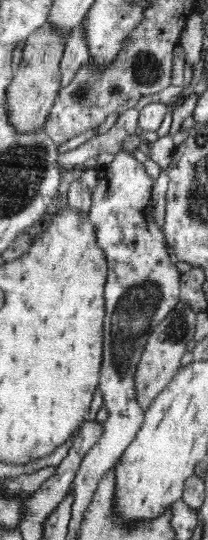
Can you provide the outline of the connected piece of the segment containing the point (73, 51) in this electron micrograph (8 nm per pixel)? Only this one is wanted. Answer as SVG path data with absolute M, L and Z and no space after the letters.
M82 24L67 38L63 56L59 63L62 79L60 82L61 89L71 84L73 76L85 62L88 62L90 56L85 41L85 29Z

